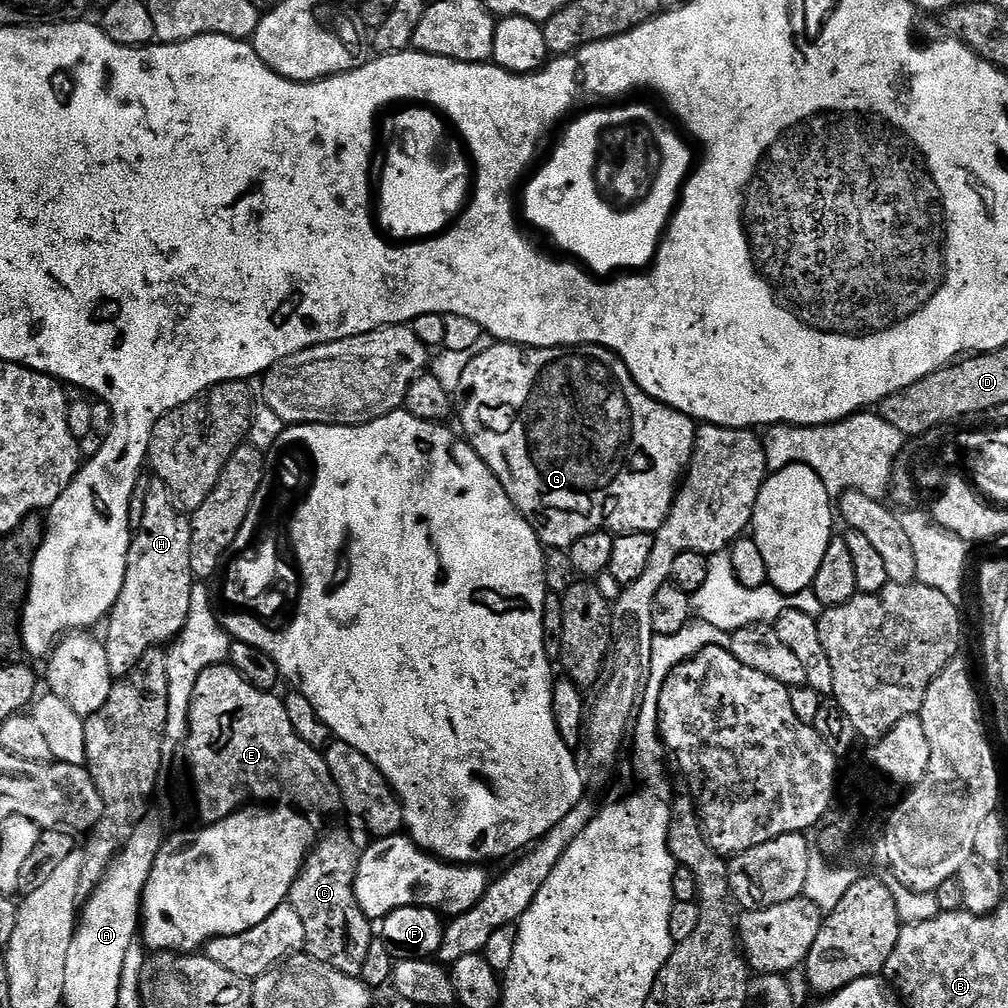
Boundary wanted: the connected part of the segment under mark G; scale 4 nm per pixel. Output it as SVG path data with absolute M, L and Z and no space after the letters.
M503 342L489 343L489 348L485 347L483 350L477 351L472 357L470 366L466 366L466 374L462 374L462 382L460 383L460 390L458 393L458 416L460 412L460 424L464 427L463 435L466 437L472 449L480 455L486 462L486 466L490 466L490 470L498 478L498 482L502 482L502 486L506 490L506 494L510 498L510 502L514 502L514 506L526 518L526 522L530 522L530 526L536 532L536 537L540 539L541 544L545 549L562 548L569 549L574 542L578 542L578 538L582 538L582 534L590 534L591 532L610 532L619 534L622 532L650 532L656 531L663 526L666 518L672 509L672 501L676 499L678 485L681 483L682 477L688 470L688 463L692 460L692 451L694 450L694 442L696 441L696 430L698 427L697 421L693 420L691 416L682 414L678 410L674 410L670 406L666 406L662 402L658 402L654 398L650 398L650 394L646 394L634 382L634 378L630 374L630 370L623 362L620 361L616 353L609 350L609 348L600 348L597 344L582 344L575 348L530 348L522 344L505 344Z

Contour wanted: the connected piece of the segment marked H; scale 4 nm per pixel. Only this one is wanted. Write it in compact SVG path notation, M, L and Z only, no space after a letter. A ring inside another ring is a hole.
M158 479L148 484L146 510L142 514L140 527L135 529L132 545L126 562L126 578L122 582L122 594L106 617L108 633L102 636L102 643L113 669L131 670L141 663L140 660L151 648L159 644L167 645L179 636L186 626L190 614L190 594L194 587L194 577L190 570L189 521L172 505L166 486Z

